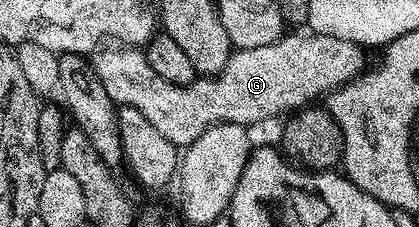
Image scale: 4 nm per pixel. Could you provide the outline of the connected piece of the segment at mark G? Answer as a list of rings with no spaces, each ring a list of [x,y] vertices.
[[[299,31],[297,35],[284,34],[280,40],[267,47],[255,47],[234,50],[224,65],[224,71],[213,76],[203,75],[192,81],[191,84],[177,85],[168,83],[160,78],[147,61],[144,50],[137,47],[124,47],[111,45],[100,48],[91,59],[93,70],[99,75],[100,82],[111,96],[117,106],[135,107],[150,120],[151,125],[157,131],[162,132],[171,143],[178,148],[186,148],[194,142],[205,130],[211,126],[220,125],[223,122],[231,122],[233,125],[253,125],[273,119],[283,113],[284,115],[296,112],[304,108],[311,101],[322,95],[341,88],[349,81],[353,81],[358,74],[365,71],[366,50],[350,40],[338,39],[335,36],[325,36],[322,33],[306,33]]]

